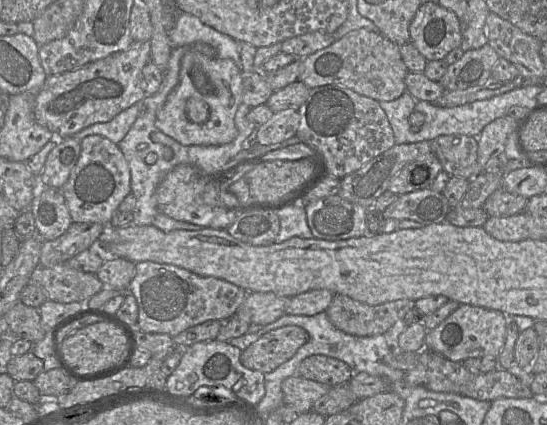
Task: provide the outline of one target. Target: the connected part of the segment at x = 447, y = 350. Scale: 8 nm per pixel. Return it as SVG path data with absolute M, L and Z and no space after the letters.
M460 304L436 328L427 332L425 348L459 363L468 358L486 357L496 360L505 344L507 317L501 311Z

